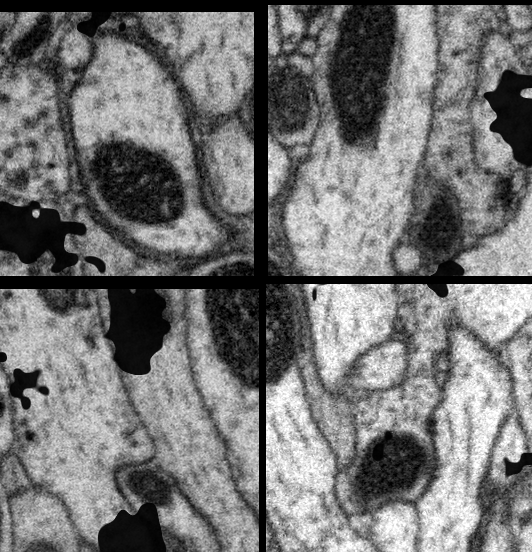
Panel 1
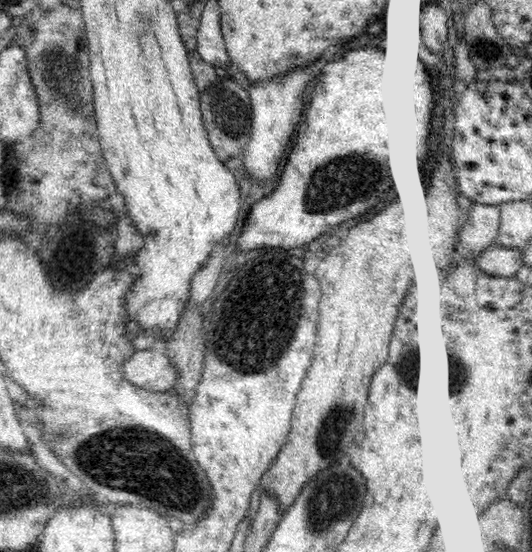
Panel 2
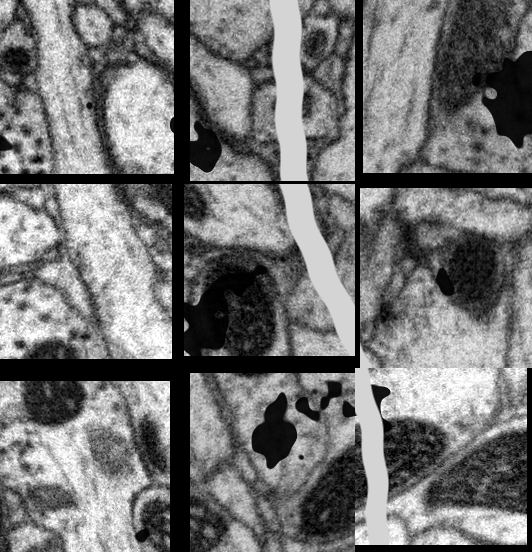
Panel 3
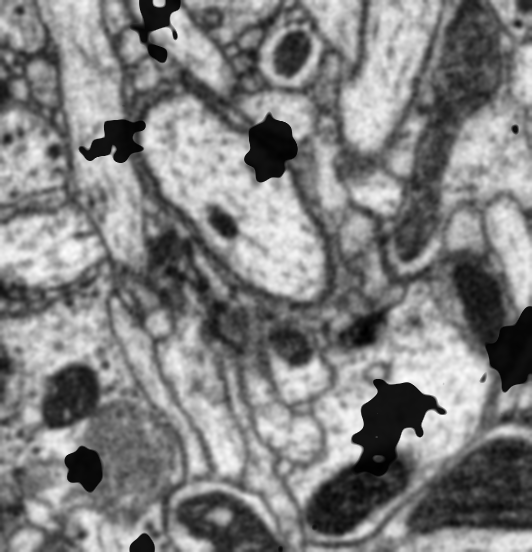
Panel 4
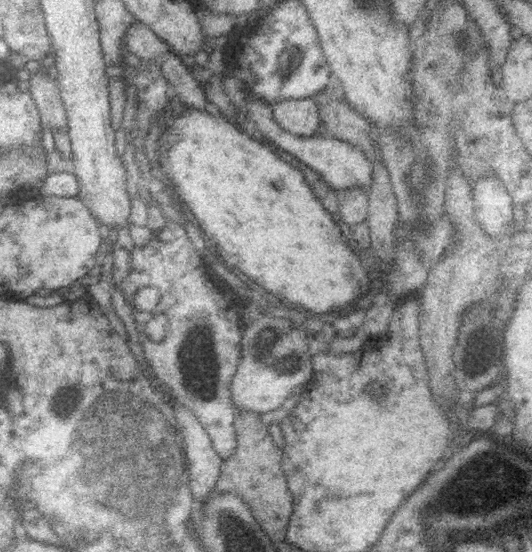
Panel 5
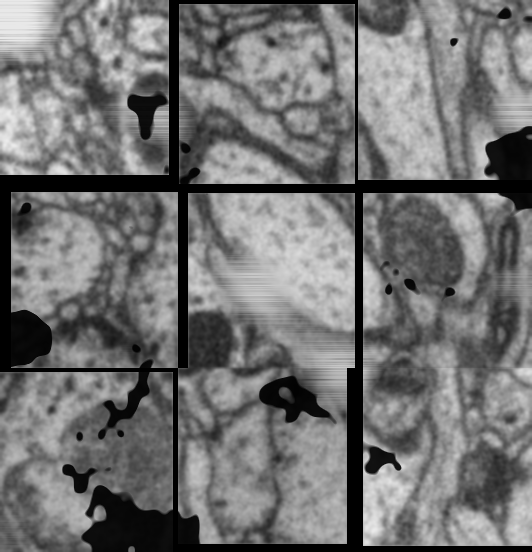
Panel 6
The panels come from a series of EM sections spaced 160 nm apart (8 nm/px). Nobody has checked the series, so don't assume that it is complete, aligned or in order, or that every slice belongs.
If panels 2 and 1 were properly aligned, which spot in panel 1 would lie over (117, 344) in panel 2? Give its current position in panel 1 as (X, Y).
(391, 338)

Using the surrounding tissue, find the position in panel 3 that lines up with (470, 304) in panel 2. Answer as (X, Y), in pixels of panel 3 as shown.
(36, 296)

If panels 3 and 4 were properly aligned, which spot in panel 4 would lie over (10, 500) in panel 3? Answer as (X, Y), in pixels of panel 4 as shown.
(13, 492)

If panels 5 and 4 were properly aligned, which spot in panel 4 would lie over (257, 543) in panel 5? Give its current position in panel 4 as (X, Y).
(262, 542)

